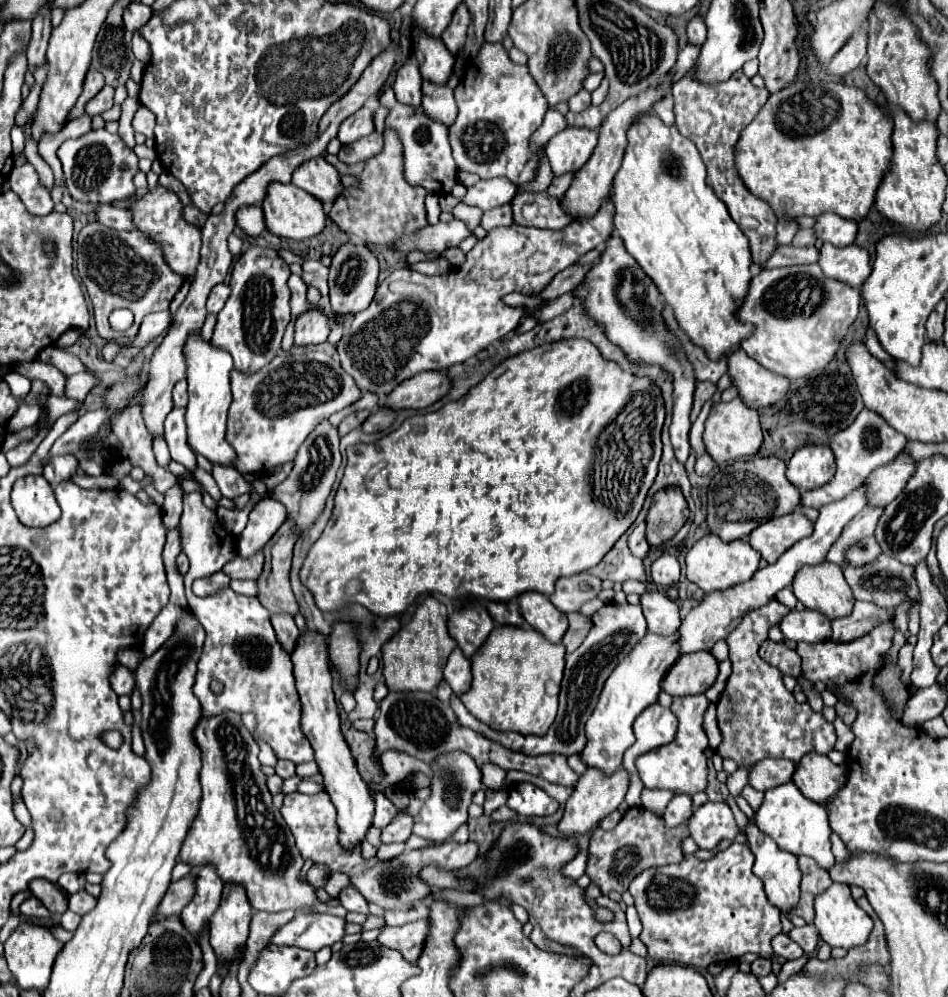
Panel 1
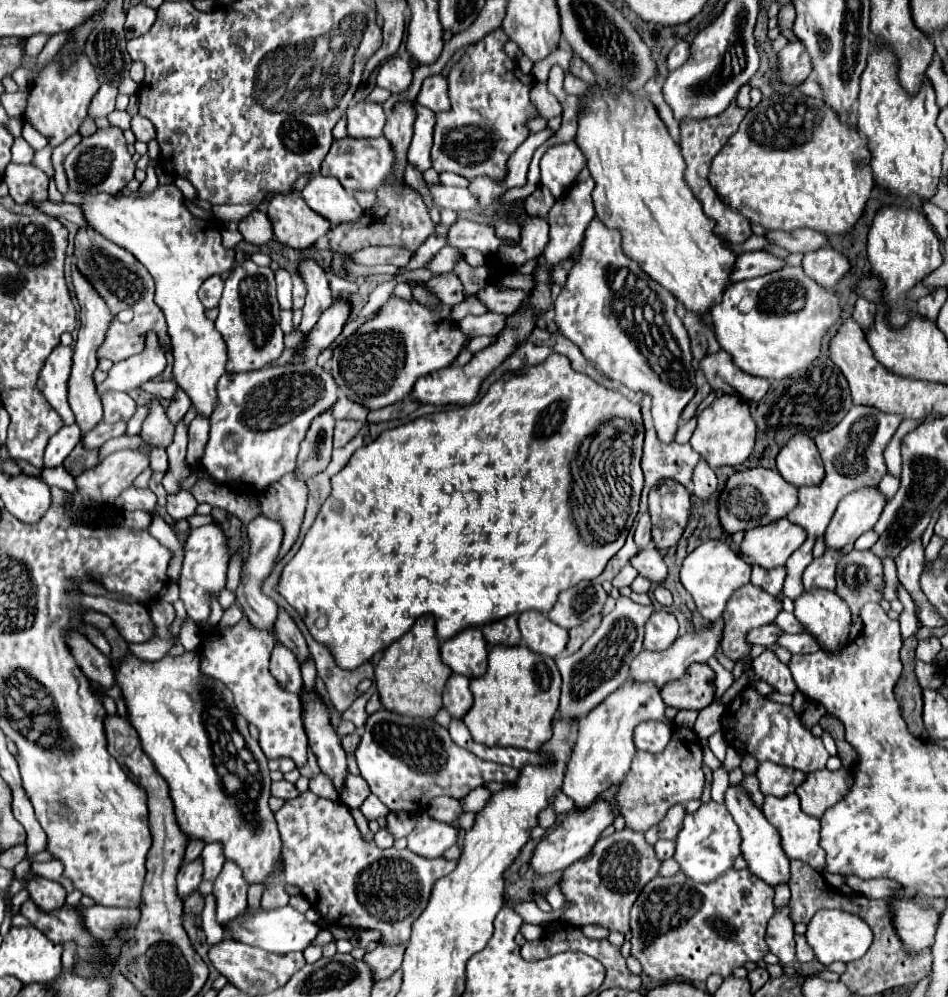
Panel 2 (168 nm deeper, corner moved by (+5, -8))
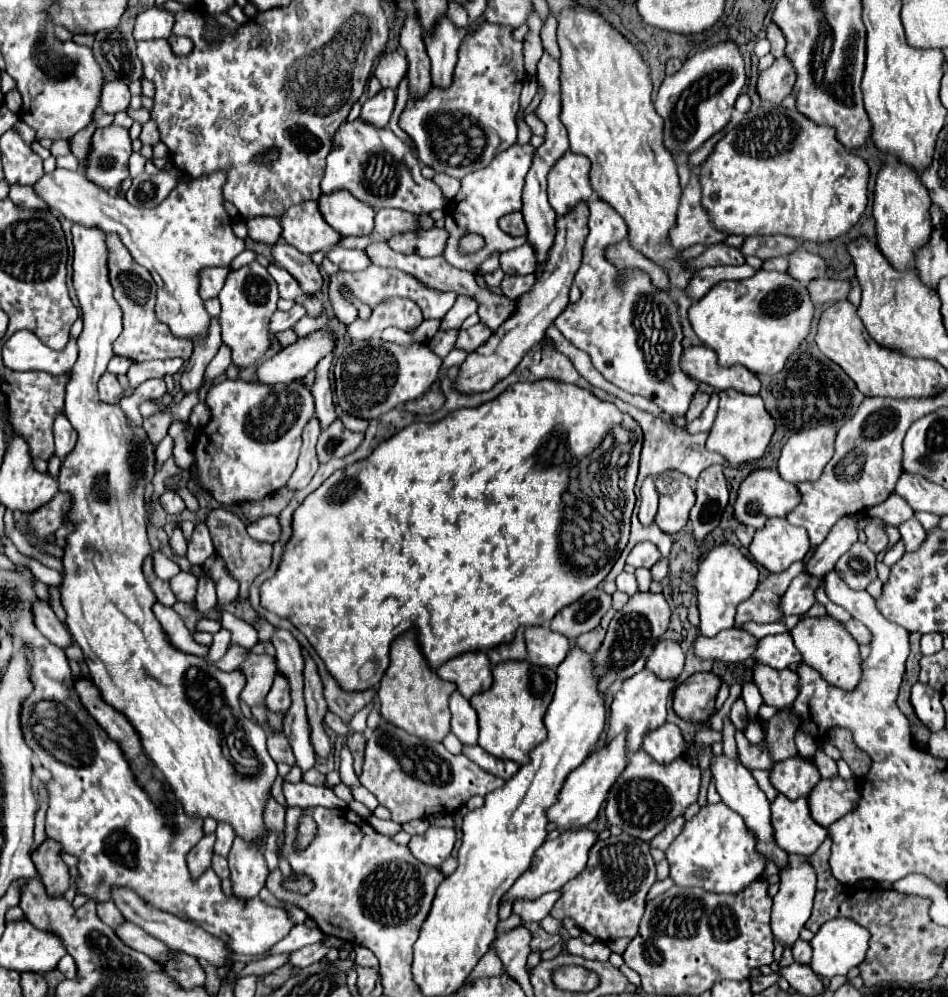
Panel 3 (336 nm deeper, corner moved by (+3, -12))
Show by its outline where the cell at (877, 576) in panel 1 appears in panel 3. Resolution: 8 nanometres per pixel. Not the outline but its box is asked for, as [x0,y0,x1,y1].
[836,541,876,589]

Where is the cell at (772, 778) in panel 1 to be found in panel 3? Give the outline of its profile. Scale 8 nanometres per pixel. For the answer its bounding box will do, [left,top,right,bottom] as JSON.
[770,755,820,799]

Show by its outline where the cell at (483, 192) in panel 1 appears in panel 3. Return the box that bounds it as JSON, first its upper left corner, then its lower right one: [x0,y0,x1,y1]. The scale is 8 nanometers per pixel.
[322,119,446,215]

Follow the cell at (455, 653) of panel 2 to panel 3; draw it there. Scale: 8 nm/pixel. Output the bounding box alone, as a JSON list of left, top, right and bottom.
[436,655,492,699]

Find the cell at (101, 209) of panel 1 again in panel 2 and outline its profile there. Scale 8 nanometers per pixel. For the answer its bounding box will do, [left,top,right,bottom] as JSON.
[38,203,88,227]

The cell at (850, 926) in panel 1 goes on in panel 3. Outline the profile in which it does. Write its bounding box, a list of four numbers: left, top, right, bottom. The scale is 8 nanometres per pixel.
[810,917,870,979]

